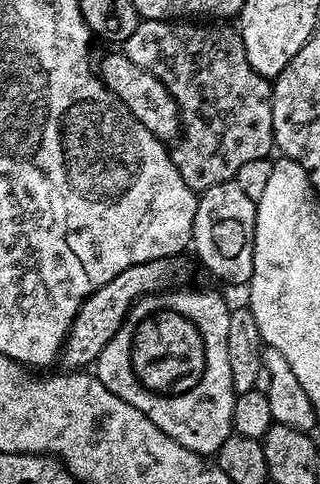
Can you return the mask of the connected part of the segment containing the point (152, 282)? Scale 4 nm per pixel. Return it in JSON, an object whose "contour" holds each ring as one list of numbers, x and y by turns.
{"contour":[[181,257,161,258,160,260,148,260,144,264,132,264,132,268,124,268,120,276,112,276,108,284,96,288,92,296,80,304,76,316,72,320,72,328,68,332,66,342,62,345,60,362,67,371,78,372,83,368,90,368,97,363,100,352,116,336,120,324,124,324,126,314,142,298,148,294,165,292,175,285,174,282,182,274]]}

